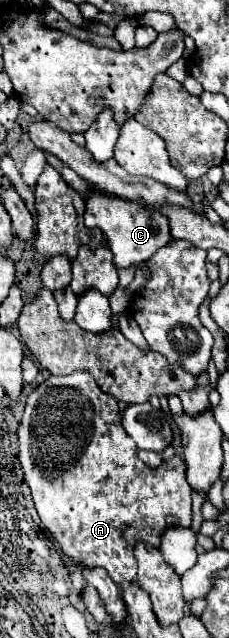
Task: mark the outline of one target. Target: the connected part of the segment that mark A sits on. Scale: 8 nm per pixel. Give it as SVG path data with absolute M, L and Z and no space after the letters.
M77 371L65 377L51 375L45 383L35 387L27 397L17 437L19 463L41 523L77 569L103 567L117 585L131 583L137 575L133 547L139 541L159 547L165 527L191 525L191 491L185 481L185 459L173 455L157 469L139 461L135 441L121 427L119 403L113 395L103 393L87 371Z

